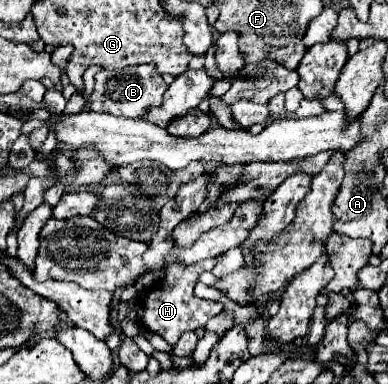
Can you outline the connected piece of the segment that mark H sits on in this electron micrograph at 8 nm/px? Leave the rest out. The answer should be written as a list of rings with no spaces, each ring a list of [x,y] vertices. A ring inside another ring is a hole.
[[[205,259],[205,261],[195,263],[195,265],[169,265],[169,267],[165,267],[167,277],[145,293],[145,315],[143,315],[145,327],[149,331],[161,335],[169,345],[175,347],[181,333],[205,327],[205,323],[211,317],[219,315],[223,311],[221,303],[197,299],[193,295],[193,287],[195,287],[199,275],[203,271],[211,271],[215,267],[215,263],[217,263],[217,259]]]

